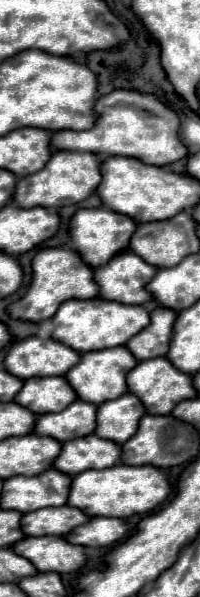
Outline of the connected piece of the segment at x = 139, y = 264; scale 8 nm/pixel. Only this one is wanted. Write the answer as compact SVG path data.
M123 251L105 267L95 269L95 281L99 283L99 295L103 299L129 305L147 305L153 301L153 295L145 291L145 283L149 283L155 273L157 267L145 263L145 259L133 251Z

